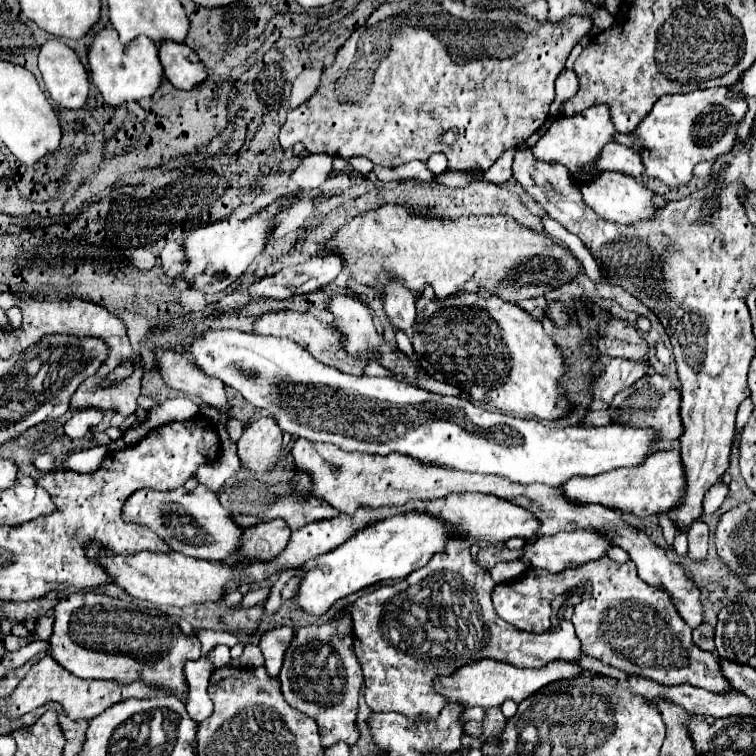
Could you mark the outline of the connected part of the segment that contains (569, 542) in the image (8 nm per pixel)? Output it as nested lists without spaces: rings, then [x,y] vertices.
[[[574,530],[574,532],[560,532],[556,536],[540,536],[534,544],[524,546],[522,562],[528,566],[546,568],[550,572],[562,572],[566,568],[576,568],[580,564],[586,564],[590,560],[600,560],[608,554],[608,550],[614,544],[608,542],[606,534],[602,530]]]

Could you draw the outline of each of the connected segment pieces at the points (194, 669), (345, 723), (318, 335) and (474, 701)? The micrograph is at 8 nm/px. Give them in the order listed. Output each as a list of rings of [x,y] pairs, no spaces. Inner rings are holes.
[[[210,654],[202,656],[200,660],[188,660],[184,666],[184,674],[188,682],[186,708],[188,708],[188,714],[196,722],[202,722],[208,714],[212,714],[212,700],[208,696],[208,680],[214,668],[216,666],[210,662]]]
[[[346,610],[336,612],[336,616],[322,626],[312,624],[298,628],[284,654],[284,664],[280,670],[284,698],[290,706],[316,720],[324,748],[340,740],[352,746],[358,740],[356,712],[358,692],[362,686],[362,666],[354,654],[352,638],[336,636],[336,624],[342,620],[342,614],[346,614]]]
[[[280,310],[280,312],[266,312],[262,316],[258,316],[254,320],[254,332],[256,334],[276,334],[276,336],[286,336],[292,338],[296,344],[304,346],[318,362],[334,366],[342,372],[360,376],[364,370],[364,362],[356,362],[354,358],[350,358],[344,348],[340,346],[340,334],[336,334],[336,330],[332,330],[332,326],[328,326],[326,322],[320,322],[318,318],[304,314],[304,312],[292,312],[292,310]]]
[[[486,658],[486,660],[470,662],[470,664],[458,668],[456,672],[452,672],[448,676],[436,676],[434,678],[434,690],[438,694],[450,698],[450,700],[462,702],[466,708],[472,708],[472,706],[490,708],[490,706],[502,706],[504,700],[522,702],[524,698],[532,696],[536,690],[548,686],[550,682],[556,682],[560,678],[574,678],[580,672],[582,672],[582,668],[574,662],[556,660],[544,668],[530,670],[530,668],[516,668],[516,666],[508,666],[504,662],[496,662],[492,658]]]

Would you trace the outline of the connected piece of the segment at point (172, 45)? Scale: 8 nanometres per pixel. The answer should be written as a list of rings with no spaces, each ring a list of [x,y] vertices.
[[[164,40],[158,46],[158,56],[164,66],[166,78],[176,88],[190,90],[206,76],[204,64],[200,64],[198,56],[186,44]]]

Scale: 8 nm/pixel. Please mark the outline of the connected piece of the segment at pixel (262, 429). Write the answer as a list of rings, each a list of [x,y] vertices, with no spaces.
[[[264,416],[252,422],[236,444],[242,464],[256,472],[270,470],[280,460],[282,434],[282,428],[272,416]]]

